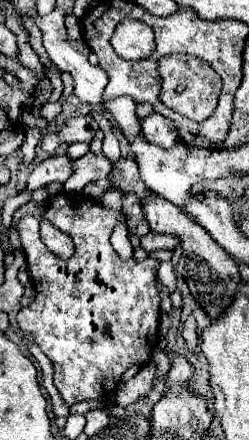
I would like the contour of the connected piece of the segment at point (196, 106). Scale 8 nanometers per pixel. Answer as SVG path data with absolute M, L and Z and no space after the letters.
M184 54L166 56L164 60L160 60L160 76L162 76L160 100L168 108L198 122L213 114L221 92L221 78L204 60Z

